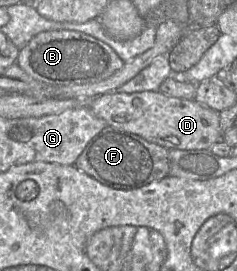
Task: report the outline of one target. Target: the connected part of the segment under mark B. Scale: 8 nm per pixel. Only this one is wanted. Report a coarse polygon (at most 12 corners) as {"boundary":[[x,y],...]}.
{"boundary":[[72,30],[43,31],[17,64],[52,85],[100,82],[125,62]]}

